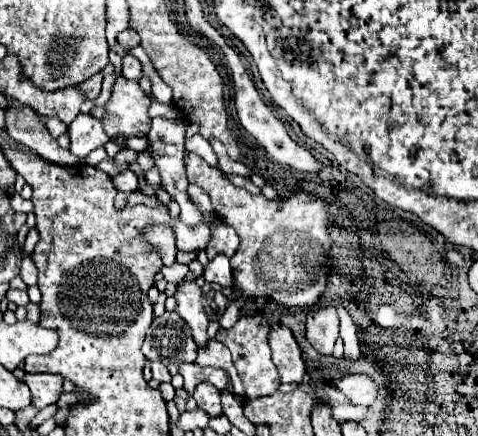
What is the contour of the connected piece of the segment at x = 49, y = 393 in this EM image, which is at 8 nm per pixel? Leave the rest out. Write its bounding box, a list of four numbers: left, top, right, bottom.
[23,373,61,409]

